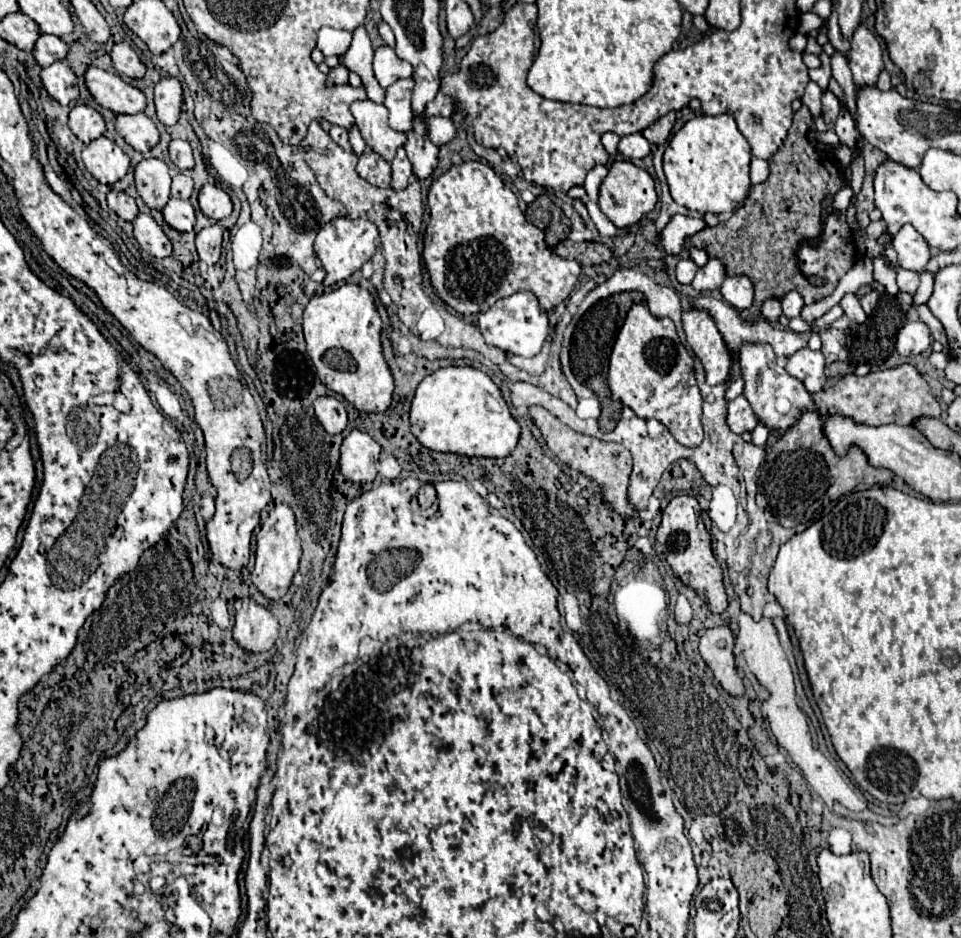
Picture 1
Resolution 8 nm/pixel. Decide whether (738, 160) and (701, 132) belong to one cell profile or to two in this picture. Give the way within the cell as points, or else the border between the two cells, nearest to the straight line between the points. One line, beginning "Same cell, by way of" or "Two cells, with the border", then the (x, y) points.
Same cell, by way of (712, 154)

